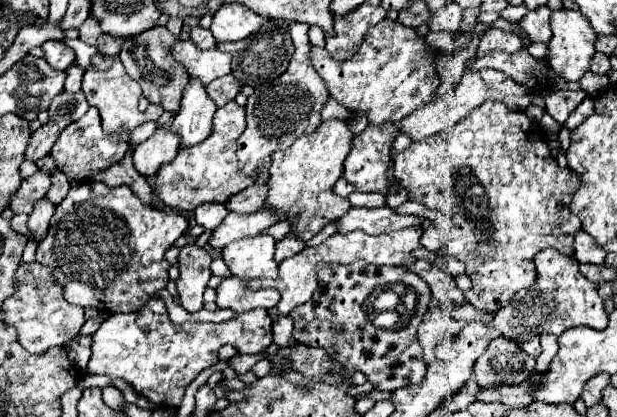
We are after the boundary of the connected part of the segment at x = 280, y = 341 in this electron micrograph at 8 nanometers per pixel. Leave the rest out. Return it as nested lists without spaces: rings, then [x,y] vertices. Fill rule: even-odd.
[[[280,316],[274,320],[274,344],[278,344],[280,348],[294,344],[292,318],[290,316]]]

